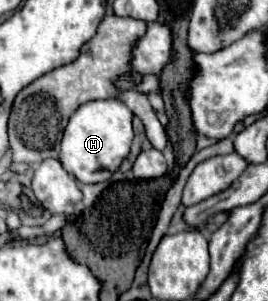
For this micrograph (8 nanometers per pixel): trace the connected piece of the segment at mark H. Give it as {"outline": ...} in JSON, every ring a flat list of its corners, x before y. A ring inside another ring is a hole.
{"outline":[[103,99,103,101,89,101,83,103,69,119,63,141,59,161,63,163,69,175,75,175,81,183,101,183,107,181,129,155,129,147,133,141,131,129,133,113,127,109,125,103,117,99]]}

